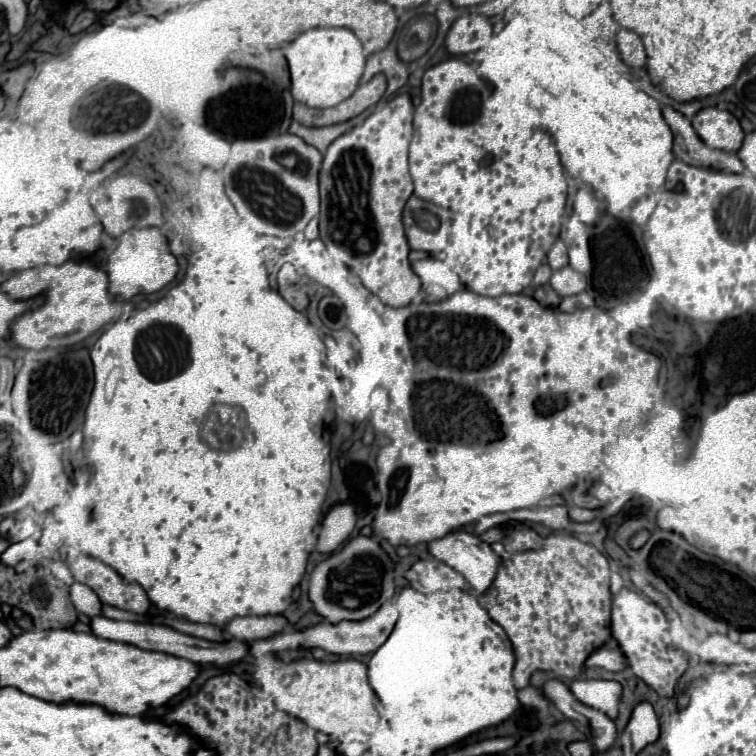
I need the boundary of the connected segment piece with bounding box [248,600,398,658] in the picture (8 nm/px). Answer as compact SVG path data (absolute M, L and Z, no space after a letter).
M392 600L384 602L380 606L378 612L374 612L372 616L368 616L366 620L342 620L338 624L330 624L330 622L320 622L316 626L310 626L306 630L294 630L294 632L278 632L270 638L262 638L262 640L254 640L248 644L248 654L252 658L260 658L266 654L276 654L276 652L284 652L284 650L310 650L310 648L322 648L330 654L340 654L340 656L362 656L362 654L372 654L376 648L380 648L380 644L384 644L384 640L390 636L394 624L398 620L398 610L392 604Z

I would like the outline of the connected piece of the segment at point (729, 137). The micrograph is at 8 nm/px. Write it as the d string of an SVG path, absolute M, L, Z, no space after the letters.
M704 108L692 118L698 136L716 150L738 152L744 140L744 130L736 116L720 108Z

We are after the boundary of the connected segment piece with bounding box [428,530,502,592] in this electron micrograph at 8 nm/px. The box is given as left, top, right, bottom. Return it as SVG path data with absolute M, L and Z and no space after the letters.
M462 530L432 540L428 550L436 560L460 572L476 592L486 592L490 588L502 562L490 544Z

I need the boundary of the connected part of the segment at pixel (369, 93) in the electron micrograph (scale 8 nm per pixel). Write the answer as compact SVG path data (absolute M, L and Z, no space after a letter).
M376 74L368 84L358 86L358 90L344 102L332 108L314 110L306 108L302 104L294 104L294 120L298 120L302 126L330 126L346 122L358 114L362 114L366 108L374 106L386 90L386 76Z

